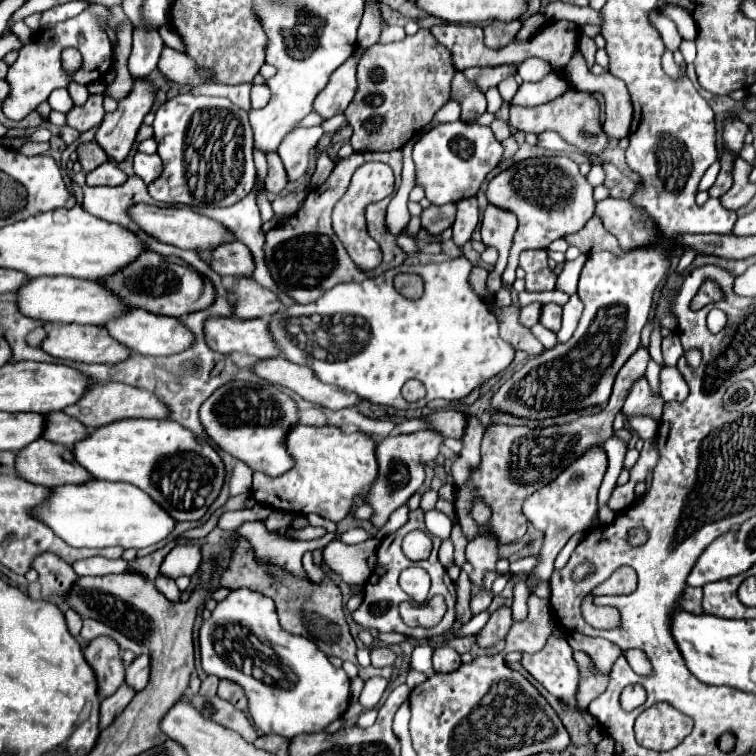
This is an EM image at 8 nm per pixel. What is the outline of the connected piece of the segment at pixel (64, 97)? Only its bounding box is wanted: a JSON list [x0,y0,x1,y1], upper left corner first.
[48,89,74,115]

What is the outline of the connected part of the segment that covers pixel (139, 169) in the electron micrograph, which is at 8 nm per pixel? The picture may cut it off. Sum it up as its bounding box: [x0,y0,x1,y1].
[134,153,162,185]

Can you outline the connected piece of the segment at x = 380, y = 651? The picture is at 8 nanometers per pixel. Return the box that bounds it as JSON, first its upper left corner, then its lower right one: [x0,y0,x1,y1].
[372,647,396,667]

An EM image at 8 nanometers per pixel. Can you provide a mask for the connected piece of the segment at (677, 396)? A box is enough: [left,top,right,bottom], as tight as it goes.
[660,367,688,401]

